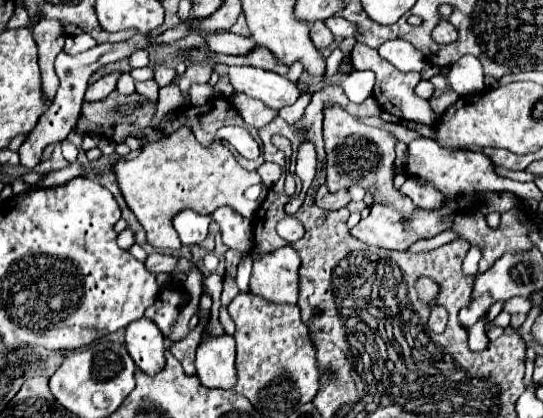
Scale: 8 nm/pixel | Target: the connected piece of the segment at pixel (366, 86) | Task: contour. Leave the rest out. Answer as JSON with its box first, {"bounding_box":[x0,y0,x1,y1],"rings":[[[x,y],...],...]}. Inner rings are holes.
{"bounding_box":[303,70,374,102],"rings":[[[358,70],[347,75],[336,72],[328,79],[324,77],[319,83],[305,85],[303,89],[305,92],[313,94],[330,84],[344,86],[344,92],[352,102],[364,102],[368,96],[372,96],[374,74],[372,72],[358,72]]]}

